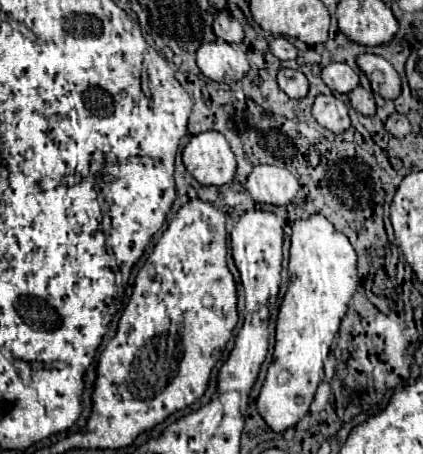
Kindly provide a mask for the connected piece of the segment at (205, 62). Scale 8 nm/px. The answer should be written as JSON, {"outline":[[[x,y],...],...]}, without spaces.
{"outline":[[[224,40],[208,42],[198,48],[196,64],[202,74],[216,82],[238,82],[248,72],[246,54]]]}

